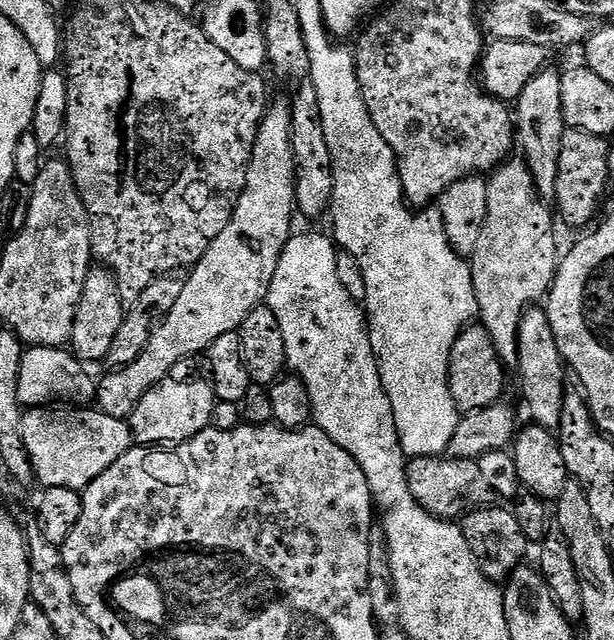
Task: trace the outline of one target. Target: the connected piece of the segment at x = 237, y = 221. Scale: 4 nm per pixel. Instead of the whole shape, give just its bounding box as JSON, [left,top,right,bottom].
[97,99,297,420]

